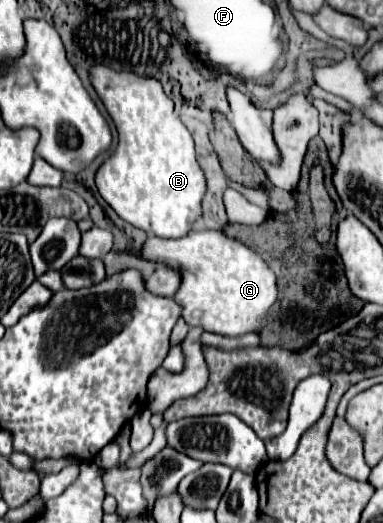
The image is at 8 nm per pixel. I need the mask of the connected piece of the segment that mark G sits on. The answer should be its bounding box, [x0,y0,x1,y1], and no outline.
[141,231,277,337]

